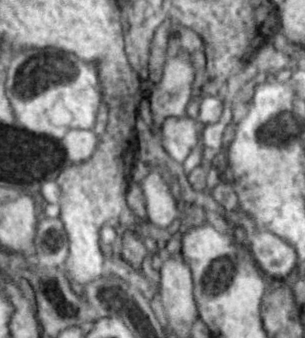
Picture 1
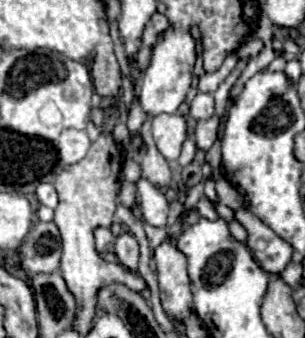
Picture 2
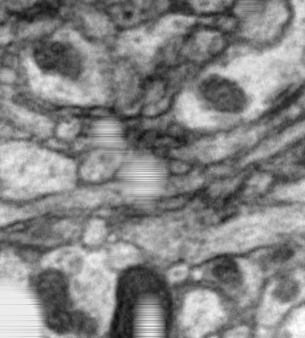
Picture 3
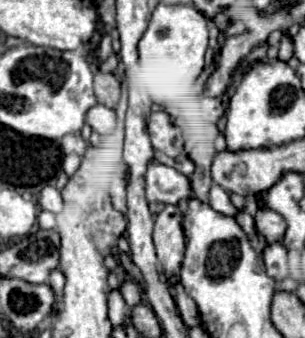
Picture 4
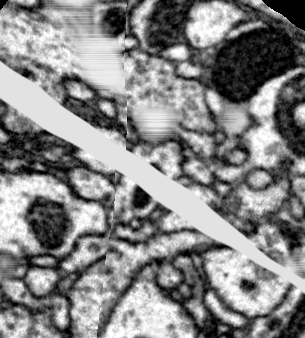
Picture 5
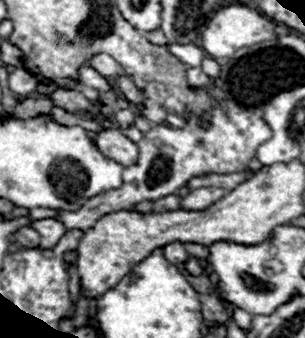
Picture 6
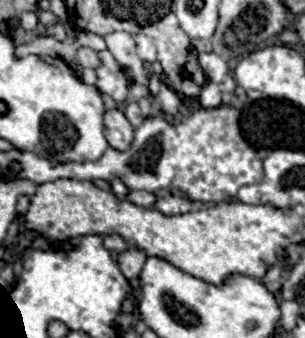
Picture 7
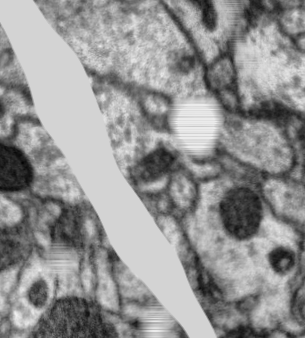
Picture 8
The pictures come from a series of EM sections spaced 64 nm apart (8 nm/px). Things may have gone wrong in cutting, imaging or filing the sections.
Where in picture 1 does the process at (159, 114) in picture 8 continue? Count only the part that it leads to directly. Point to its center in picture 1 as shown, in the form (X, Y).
(180, 137)

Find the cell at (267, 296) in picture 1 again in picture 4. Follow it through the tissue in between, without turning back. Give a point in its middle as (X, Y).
(290, 316)

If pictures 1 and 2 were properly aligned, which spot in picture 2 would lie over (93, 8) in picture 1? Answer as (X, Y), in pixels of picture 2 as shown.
(81, 8)

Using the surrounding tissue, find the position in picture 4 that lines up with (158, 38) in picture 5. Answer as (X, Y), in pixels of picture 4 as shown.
(43, 248)

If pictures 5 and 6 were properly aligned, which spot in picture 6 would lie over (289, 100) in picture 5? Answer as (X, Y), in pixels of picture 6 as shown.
(301, 115)

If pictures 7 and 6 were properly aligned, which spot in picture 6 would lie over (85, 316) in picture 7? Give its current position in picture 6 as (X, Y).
(178, 333)

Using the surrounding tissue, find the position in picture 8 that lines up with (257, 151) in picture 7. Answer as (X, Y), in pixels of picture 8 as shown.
(17, 148)

